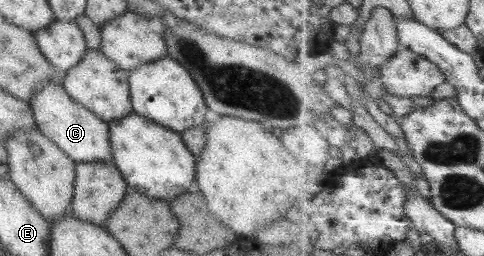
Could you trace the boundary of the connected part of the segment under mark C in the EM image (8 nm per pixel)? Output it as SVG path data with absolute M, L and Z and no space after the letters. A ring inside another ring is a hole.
M45 84L41 90L33 92L28 103L33 113L36 128L51 142L55 143L71 160L75 162L107 162L111 158L109 129L93 112L75 102L59 84Z

